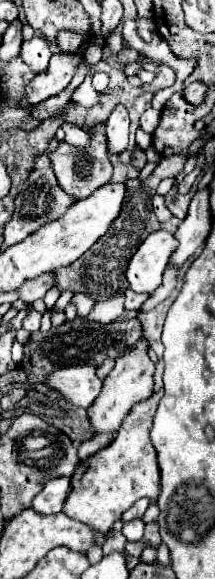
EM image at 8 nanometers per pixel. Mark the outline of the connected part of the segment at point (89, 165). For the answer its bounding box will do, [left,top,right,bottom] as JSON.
[51,132,113,198]

